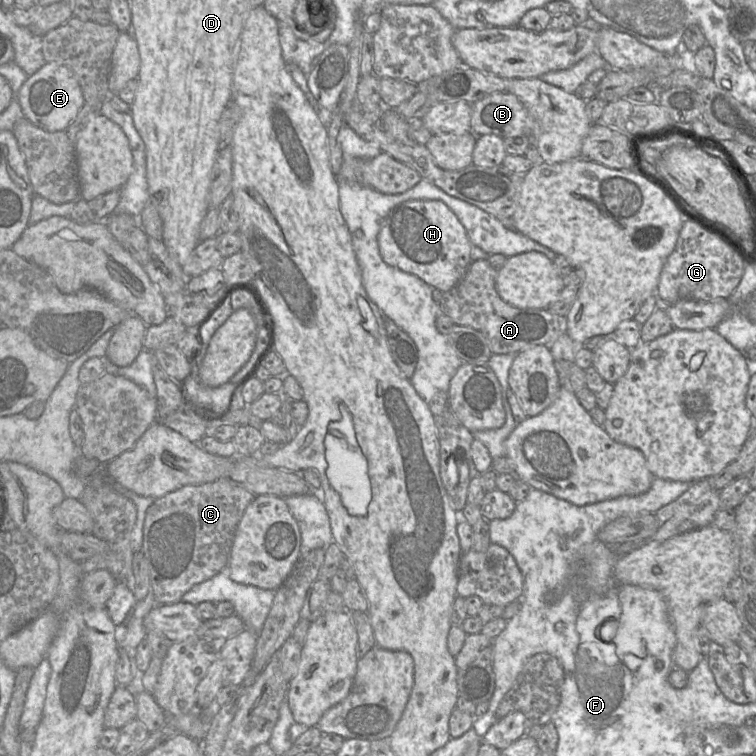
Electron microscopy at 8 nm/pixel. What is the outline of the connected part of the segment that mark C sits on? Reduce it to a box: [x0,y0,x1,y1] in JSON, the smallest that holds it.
[141,478,255,605]

